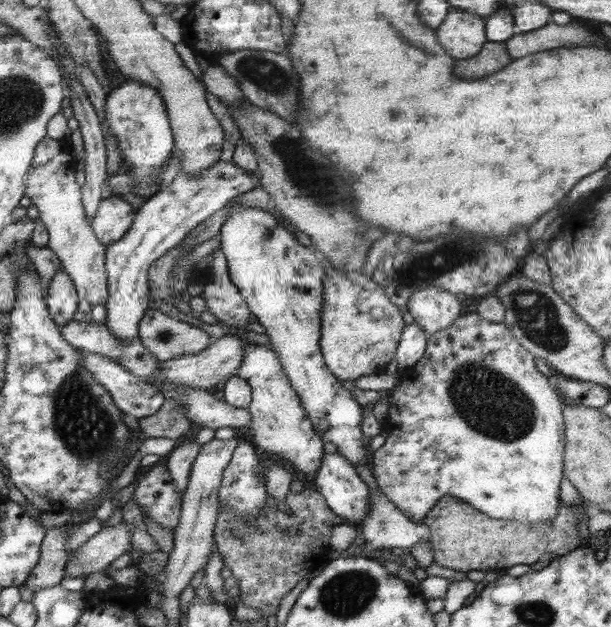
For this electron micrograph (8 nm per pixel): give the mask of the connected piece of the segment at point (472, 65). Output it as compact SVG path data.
M487 42L477 56L464 60L457 59L452 72L459 80L483 78L509 66L513 60L515 59L509 57L505 44Z

